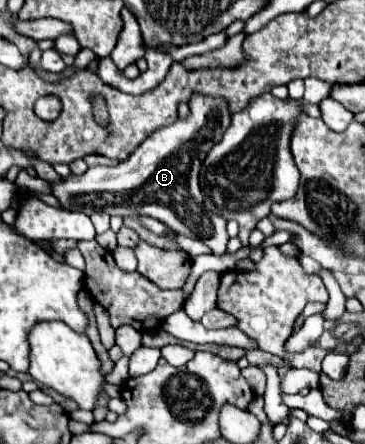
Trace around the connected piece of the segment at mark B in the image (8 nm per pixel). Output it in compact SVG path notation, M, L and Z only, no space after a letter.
M193 96L189 102L191 114L187 120L177 120L153 132L129 158L115 166L93 166L81 176L69 176L59 184L53 184L55 198L67 208L87 216L105 212L111 216L151 216L169 226L173 232L201 240L215 256L223 256L227 248L225 220L211 214L203 206L203 194L199 188L199 146L205 142L215 144L223 138L231 112L225 100L211 96Z

